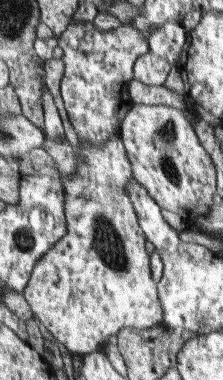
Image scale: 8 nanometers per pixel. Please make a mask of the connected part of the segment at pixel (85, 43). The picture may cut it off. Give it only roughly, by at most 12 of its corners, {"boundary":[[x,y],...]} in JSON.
{"boundary":[[70,21],[60,91],[79,142],[121,135],[135,105],[134,26]]}

